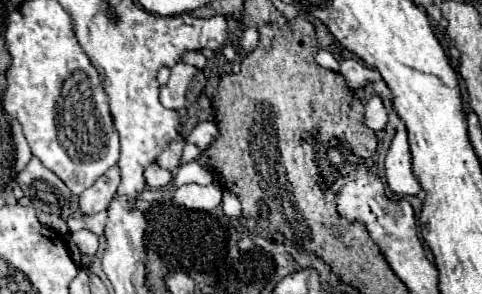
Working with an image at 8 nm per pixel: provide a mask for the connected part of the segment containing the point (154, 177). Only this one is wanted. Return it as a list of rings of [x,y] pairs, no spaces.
[[[150,164],[150,166],[144,170],[144,178],[146,182],[148,182],[148,186],[160,188],[160,186],[170,184],[172,174],[170,174],[168,170],[162,170],[158,164]]]

